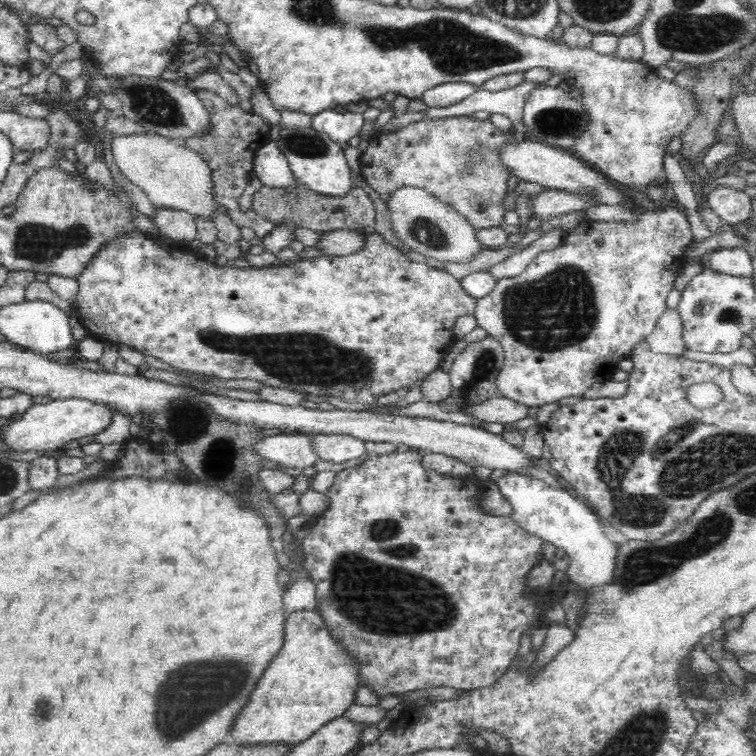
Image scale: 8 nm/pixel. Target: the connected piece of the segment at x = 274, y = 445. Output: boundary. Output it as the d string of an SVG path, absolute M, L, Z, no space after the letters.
M284 432L266 436L254 444L254 453L294 472L313 466L318 460L318 453L312 447L311 433Z

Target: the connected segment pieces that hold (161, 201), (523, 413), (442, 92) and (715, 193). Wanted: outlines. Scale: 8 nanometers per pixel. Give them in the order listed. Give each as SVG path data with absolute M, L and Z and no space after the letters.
M140 133L114 136L111 150L120 172L144 191L154 207L184 210L194 218L203 216L212 221L218 213L214 197L212 170L200 153L184 143L162 135Z
M498 396L473 404L465 413L478 420L483 420L483 422L510 424L526 418L529 407L509 398Z
M447 82L429 88L421 100L428 107L443 107L456 104L476 92L480 86L469 82Z
M717 186L707 196L707 204L724 224L738 225L750 218L753 212L752 198L744 190Z

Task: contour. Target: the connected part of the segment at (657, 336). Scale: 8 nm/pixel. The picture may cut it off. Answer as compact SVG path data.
M667 308L645 340L654 355L682 356L688 350L682 341L682 331L679 312Z

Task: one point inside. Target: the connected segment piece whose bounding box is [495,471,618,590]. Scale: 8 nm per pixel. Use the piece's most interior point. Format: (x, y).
(559, 517)

